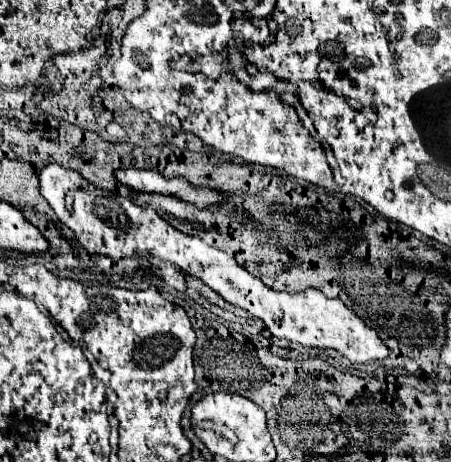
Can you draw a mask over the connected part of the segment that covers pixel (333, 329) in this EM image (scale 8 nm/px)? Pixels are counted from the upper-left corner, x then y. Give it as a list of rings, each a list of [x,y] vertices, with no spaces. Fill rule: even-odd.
[[[59,163],[45,165],[39,173],[39,181],[41,195],[47,199],[59,221],[75,233],[77,241],[89,253],[101,253],[111,259],[139,257],[141,253],[157,255],[181,267],[189,275],[203,279],[227,303],[237,305],[249,311],[253,317],[261,319],[279,339],[301,343],[305,347],[335,349],[351,363],[369,363],[373,359],[383,359],[389,355],[389,349],[377,337],[377,333],[339,299],[329,299],[317,289],[305,289],[301,293],[273,291],[271,287],[249,275],[243,267],[239,267],[237,261],[227,253],[209,247],[199,237],[185,235],[183,231],[163,221],[155,209],[139,207],[125,197],[99,189],[85,181],[81,173],[71,171]]]

